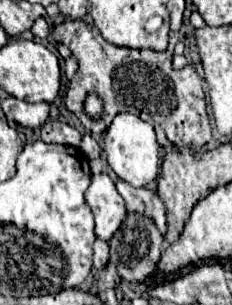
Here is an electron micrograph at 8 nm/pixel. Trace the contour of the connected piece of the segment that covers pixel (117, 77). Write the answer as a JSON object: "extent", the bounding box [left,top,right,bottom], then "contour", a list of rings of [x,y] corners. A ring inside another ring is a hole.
{"extent":[54,19,212,149],"contour":[[[82,19],[64,21],[54,27],[56,43],[66,45],[74,59],[78,61],[78,71],[66,91],[66,109],[74,113],[80,123],[92,135],[102,135],[104,129],[112,123],[118,113],[132,113],[146,123],[152,123],[158,131],[164,133],[168,143],[176,149],[194,147],[200,149],[212,139],[212,127],[206,113],[202,79],[194,67],[186,65],[184,69],[172,67],[174,45],[178,43],[178,33],[170,31],[170,43],[164,53],[146,51],[146,49],[124,49],[116,47],[100,35],[100,31]],[[88,93],[98,93],[104,99],[102,121],[94,123],[84,111],[82,103]]]}

